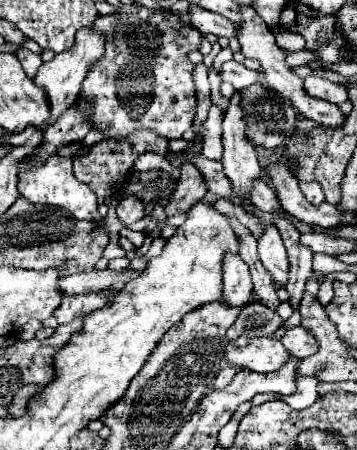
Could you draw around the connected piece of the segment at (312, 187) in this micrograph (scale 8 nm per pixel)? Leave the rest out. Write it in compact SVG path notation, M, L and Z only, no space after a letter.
M315 181L313 182L300 182L300 189L305 193L307 201L313 205L321 205L325 201L325 195L321 185Z

